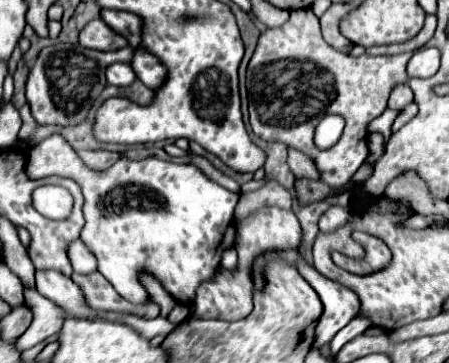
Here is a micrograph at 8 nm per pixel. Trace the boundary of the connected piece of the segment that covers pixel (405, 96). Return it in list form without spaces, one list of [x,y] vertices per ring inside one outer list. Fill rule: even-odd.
[[[401,83],[401,85],[397,85],[397,87],[391,91],[389,109],[403,109],[403,107],[407,107],[411,101],[413,101],[413,91],[409,89],[409,85]]]

